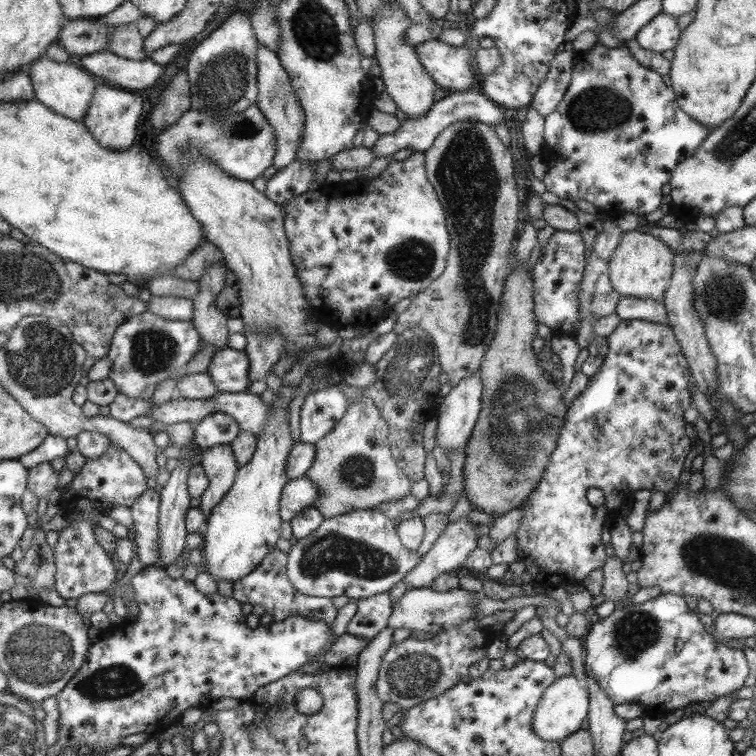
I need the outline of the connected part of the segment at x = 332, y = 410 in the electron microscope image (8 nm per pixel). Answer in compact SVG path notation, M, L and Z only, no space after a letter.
M335 386L308 394L301 404L299 414L299 442L313 445L315 442L321 441L331 431L334 424L343 417L345 409L347 409L347 401L342 391Z

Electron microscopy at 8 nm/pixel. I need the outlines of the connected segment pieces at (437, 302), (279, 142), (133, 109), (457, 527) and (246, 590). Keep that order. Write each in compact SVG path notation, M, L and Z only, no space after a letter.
M473 119L454 120L437 133L423 154L426 180L435 189L445 213L445 226L450 238L449 256L444 272L412 297L407 309L396 316L392 331L398 335L414 326L424 330L436 345L441 372L446 374L447 384L455 387L469 374L477 372L496 334L497 313L505 279L512 271L509 268L509 252L515 238L519 198L513 180L513 158L511 154L507 154L505 146L497 140L495 132L486 123Z
M256 43L256 72L257 98L254 105L259 107L267 121L275 130L275 156L272 165L275 171L285 169L285 166L297 160L296 156L301 142L301 133L304 132L304 109L300 106L291 79L284 67L280 65L277 54Z
M98 84L93 93L91 104L85 113L83 123L95 137L95 141L102 147L111 150L127 150L133 144L137 120L143 110L141 98L133 96L133 92L121 92L121 89L113 90L105 84Z
M465 518L449 523L422 555L420 564L401 581L407 589L428 587L438 574L462 566L469 553L477 547L478 537L477 525L467 522Z
M277 548L273 549L252 573L232 583L232 595L234 599L237 599L237 602L262 606L264 612L271 615L273 622L284 620L285 617L293 615L303 618L311 617L329 624L335 618L335 608L329 598L301 594L292 586L287 575L287 554Z

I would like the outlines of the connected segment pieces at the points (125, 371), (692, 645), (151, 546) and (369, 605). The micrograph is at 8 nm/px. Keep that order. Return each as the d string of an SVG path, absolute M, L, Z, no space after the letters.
M145 311L128 318L113 333L106 357L111 361L107 379L113 382L118 393L127 398L150 399L155 385L181 371L195 352L201 338L189 321L169 321L160 315Z
M660 593L643 603L616 605L611 614L599 617L584 634L584 672L599 683L601 690L607 692L615 705L638 704L653 708L662 715L671 710L684 709L692 703L713 701L742 688L741 684L747 676L747 662L743 652L715 641L705 629L697 618L696 610L689 609L683 597L676 594Z
M146 489L129 507L133 520L133 540L142 568L157 566L160 562L157 525L159 504L159 493L153 492L153 489Z
M385 591L372 597L357 599L356 606L356 612L348 622L345 633L371 640L387 626L392 614L389 594Z

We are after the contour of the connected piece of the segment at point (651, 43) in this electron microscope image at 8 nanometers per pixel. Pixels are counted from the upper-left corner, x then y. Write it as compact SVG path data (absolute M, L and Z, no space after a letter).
M659 13L648 22L640 33L633 39L639 49L661 53L664 50L673 50L680 41L677 18L672 15Z

